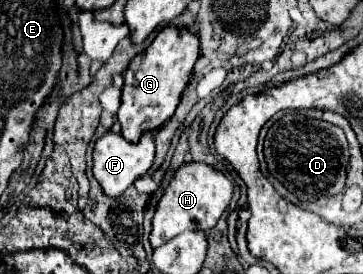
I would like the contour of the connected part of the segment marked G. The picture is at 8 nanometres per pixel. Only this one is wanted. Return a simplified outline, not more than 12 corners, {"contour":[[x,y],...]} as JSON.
{"contour":[[168,25],[124,71],[116,119],[126,141],[162,127],[200,57]]}

